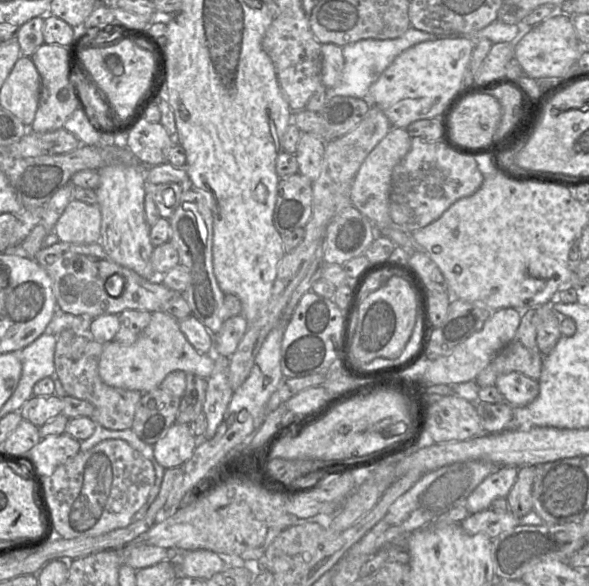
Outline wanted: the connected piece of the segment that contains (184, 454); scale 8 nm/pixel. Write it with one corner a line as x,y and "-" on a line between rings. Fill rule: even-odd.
175,422
153,445
153,453
164,469
176,468
191,459
198,444
188,424

